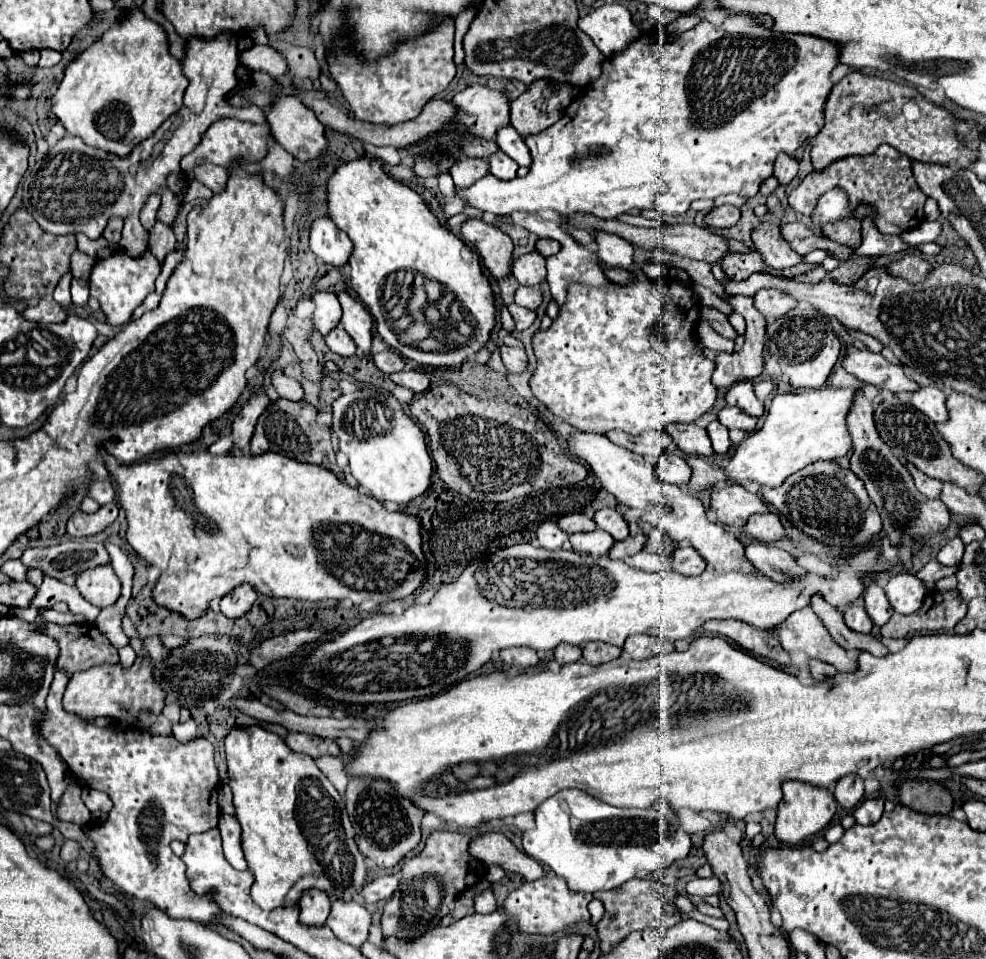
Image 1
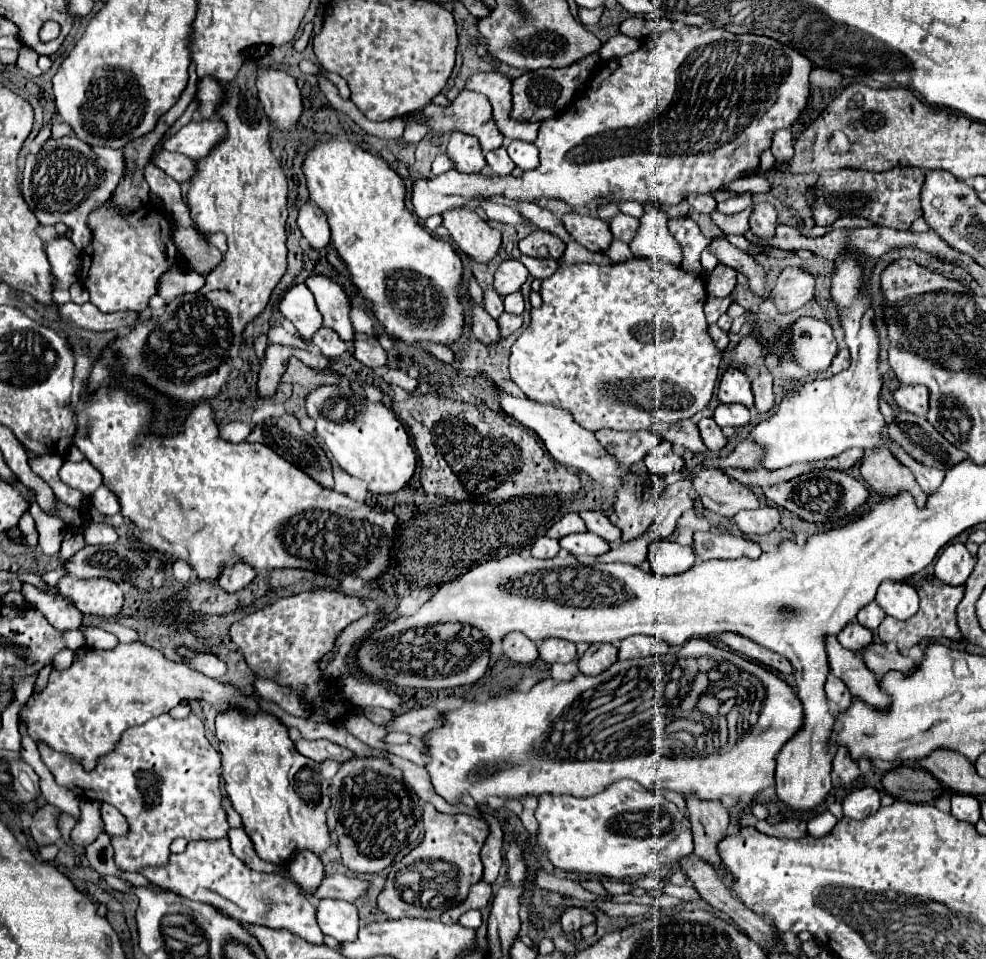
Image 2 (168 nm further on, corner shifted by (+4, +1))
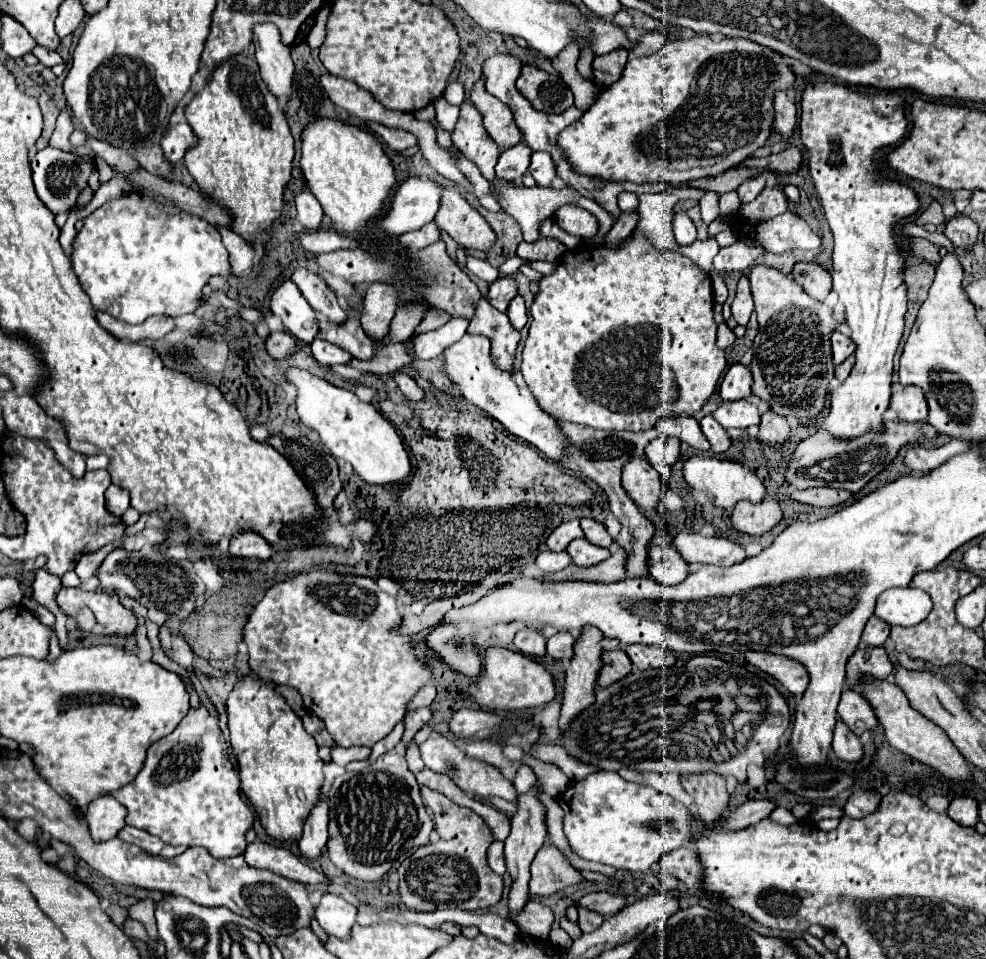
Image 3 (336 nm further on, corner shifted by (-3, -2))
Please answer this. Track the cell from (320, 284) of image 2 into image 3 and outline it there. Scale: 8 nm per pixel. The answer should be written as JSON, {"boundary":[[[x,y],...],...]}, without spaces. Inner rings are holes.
{"boundary":[[[297,268],[289,280],[293,284],[297,284],[297,288],[301,290],[301,294],[305,296],[305,300],[309,302],[309,306],[315,312],[319,312],[321,316],[325,316],[327,320],[331,320],[335,324],[341,324],[347,320],[347,314],[337,304],[337,298],[331,294],[327,284],[317,274],[313,274],[305,268]]]}

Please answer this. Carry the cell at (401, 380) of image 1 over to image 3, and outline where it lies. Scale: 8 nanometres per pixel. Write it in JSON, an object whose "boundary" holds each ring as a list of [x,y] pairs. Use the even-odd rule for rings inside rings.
{"boundary":[[[397,372],[397,374],[395,374],[395,382],[397,382],[397,386],[401,388],[401,392],[403,392],[409,400],[413,400],[413,402],[423,400],[423,390],[417,386],[417,382],[415,382],[411,376],[407,376],[407,374],[403,374],[403,372]]]}

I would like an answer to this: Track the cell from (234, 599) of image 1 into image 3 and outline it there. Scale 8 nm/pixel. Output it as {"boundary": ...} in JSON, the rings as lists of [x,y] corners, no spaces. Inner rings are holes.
{"boundary":[[[239,532],[237,536],[231,538],[229,552],[243,558],[255,556],[263,562],[273,554],[273,546],[263,536],[257,536],[255,532]]]}

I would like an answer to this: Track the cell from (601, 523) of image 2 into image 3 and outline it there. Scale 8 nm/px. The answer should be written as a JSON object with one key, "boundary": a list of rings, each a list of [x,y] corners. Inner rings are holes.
{"boundary":[[[581,518],[581,528],[585,532],[585,538],[595,544],[595,546],[601,546],[601,548],[609,548],[611,546],[611,536],[607,534],[605,526],[601,522],[595,522],[591,518]]]}

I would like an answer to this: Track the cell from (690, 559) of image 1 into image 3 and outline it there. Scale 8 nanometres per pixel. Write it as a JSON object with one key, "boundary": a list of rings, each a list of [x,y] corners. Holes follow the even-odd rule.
{"boundary":[[[649,546],[647,568],[655,582],[671,586],[687,578],[687,562],[673,546]]]}

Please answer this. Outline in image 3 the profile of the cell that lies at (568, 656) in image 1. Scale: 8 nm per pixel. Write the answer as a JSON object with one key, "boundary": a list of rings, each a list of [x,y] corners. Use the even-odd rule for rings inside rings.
{"boundary":[[[557,632],[547,640],[547,654],[557,660],[573,658],[573,642],[575,638],[569,632]]]}

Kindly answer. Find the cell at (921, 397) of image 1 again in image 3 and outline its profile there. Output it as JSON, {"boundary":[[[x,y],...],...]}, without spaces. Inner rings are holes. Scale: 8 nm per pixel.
{"boundary":[[[901,386],[891,396],[891,410],[897,412],[897,418],[903,422],[919,422],[927,418],[925,394],[917,386]]]}

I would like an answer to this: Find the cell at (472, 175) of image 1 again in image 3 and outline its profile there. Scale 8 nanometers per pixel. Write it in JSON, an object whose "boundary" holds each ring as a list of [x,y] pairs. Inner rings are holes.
{"boundary":[[[469,100],[461,104],[461,114],[453,128],[451,140],[467,160],[477,164],[485,180],[491,182],[495,178],[495,164],[499,160],[501,150],[485,132],[483,116],[481,112],[477,112],[477,108],[473,108]]]}

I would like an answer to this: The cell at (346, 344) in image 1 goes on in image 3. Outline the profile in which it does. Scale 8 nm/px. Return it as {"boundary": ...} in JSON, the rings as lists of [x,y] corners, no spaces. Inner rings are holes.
{"boundary":[[[315,338],[315,340],[311,342],[311,350],[313,350],[315,360],[317,360],[319,364],[323,364],[323,366],[349,364],[351,358],[353,358],[349,352],[345,352],[345,350],[337,348],[337,346],[333,346],[333,344],[321,340],[321,338]]]}

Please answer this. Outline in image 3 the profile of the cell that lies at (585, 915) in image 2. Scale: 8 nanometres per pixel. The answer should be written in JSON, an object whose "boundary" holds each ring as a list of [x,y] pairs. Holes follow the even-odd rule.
{"boundary":[[[591,892],[585,894],[579,904],[585,908],[591,908],[603,916],[613,916],[615,912],[619,912],[625,906],[627,898],[621,894],[611,894],[611,892]]]}

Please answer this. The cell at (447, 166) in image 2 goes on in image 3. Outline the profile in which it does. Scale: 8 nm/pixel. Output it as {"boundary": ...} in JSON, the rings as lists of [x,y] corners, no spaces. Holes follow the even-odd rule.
{"boundary":[[[444,96],[435,100],[434,107],[436,111],[436,120],[439,125],[451,134],[459,118],[460,108],[458,106],[450,105]]]}

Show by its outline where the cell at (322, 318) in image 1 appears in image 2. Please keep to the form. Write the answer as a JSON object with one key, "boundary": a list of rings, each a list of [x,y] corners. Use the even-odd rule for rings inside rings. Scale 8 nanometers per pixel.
{"boundary":[[[304,283],[290,287],[282,297],[278,309],[288,321],[294,323],[298,333],[306,339],[322,327],[322,315],[314,305],[314,295],[310,293],[310,289],[306,289]]]}

